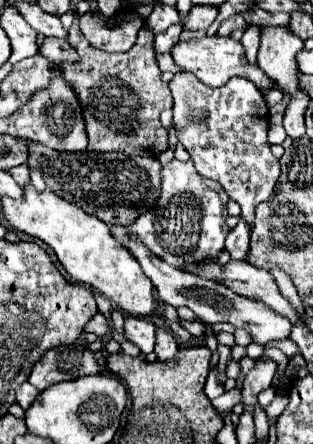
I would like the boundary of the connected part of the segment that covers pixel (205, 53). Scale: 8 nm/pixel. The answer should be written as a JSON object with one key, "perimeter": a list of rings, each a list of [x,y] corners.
{"perimeter":[[[212,35],[212,37],[200,37],[200,39],[188,39],[188,41],[178,41],[172,51],[170,51],[174,63],[182,69],[182,71],[190,71],[194,73],[204,85],[208,87],[222,87],[228,83],[230,77],[246,77],[250,79],[260,91],[274,87],[272,81],[268,81],[268,77],[264,77],[264,71],[256,65],[250,65],[246,61],[244,55],[244,47],[240,45],[240,41],[234,41],[232,37],[220,37],[220,35]]]}

